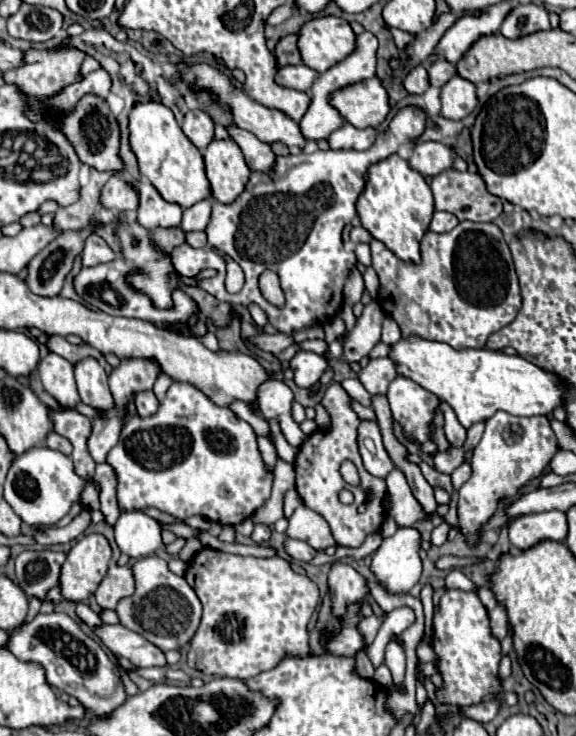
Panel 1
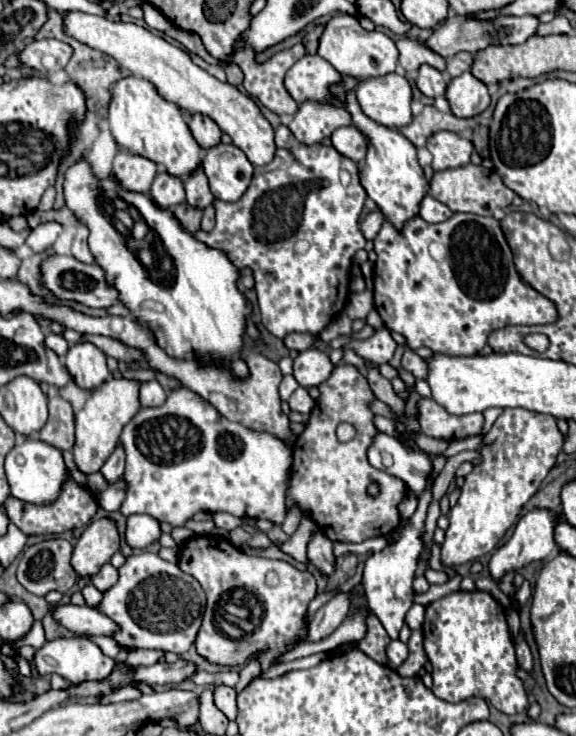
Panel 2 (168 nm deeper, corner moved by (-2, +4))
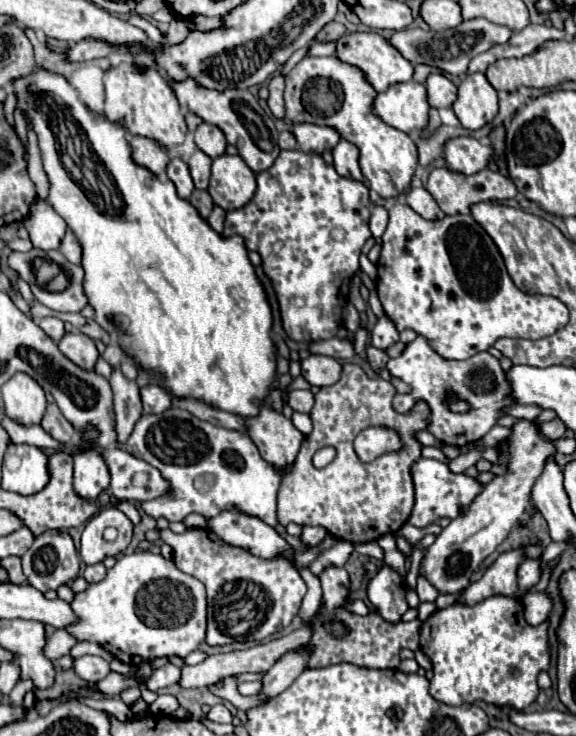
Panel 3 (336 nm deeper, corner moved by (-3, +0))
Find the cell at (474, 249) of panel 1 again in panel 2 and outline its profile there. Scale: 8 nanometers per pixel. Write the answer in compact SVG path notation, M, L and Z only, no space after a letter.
M453 214L449 220L439 224L429 224L421 216L413 216L403 224L403 228L395 228L389 220L385 220L373 242L377 252L375 310L389 330L399 332L407 338L407 346L413 350L427 346L435 354L473 356L481 352L493 330L517 324L551 324L559 318L555 302L551 302L519 278L503 230L491 216Z

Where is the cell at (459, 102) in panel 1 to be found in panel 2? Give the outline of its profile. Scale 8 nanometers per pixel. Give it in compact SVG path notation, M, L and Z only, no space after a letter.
M463 72L449 82L447 100L451 104L451 112L457 118L473 118L487 110L487 106L491 104L487 86L471 72Z

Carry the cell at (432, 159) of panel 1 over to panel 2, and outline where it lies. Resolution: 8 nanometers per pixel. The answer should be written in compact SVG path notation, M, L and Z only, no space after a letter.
M439 132L427 140L427 150L433 154L433 170L447 170L469 164L475 148L471 140L455 132Z

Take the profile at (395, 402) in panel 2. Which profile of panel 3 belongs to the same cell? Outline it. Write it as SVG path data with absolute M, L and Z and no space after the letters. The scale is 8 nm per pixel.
M372 346L366 348L366 356L368 356L368 364L372 366L372 370L376 374L380 374L386 368L386 362L390 360L384 350L378 350L378 348L372 348Z

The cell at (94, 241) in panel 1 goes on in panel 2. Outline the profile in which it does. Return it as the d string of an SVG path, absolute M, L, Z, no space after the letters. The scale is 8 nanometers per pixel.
M77 224L73 246L71 246L71 254L79 262L85 262L85 264L91 264L93 262L91 252L89 252L89 246L87 246L87 226L83 226L83 224Z

